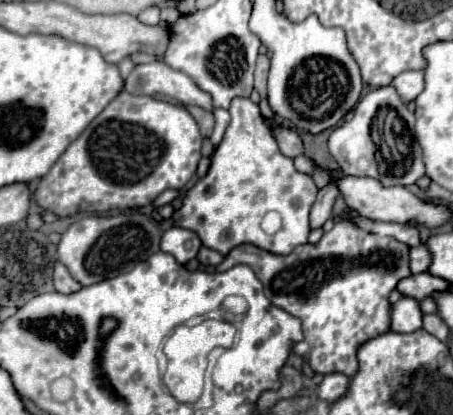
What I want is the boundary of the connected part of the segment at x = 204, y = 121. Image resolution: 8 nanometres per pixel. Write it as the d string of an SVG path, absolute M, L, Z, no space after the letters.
M186 107L190 111L190 115L196 119L198 127L200 127L200 133L204 137L210 137L212 135L212 129L214 129L214 115L210 111L202 111L200 107Z

